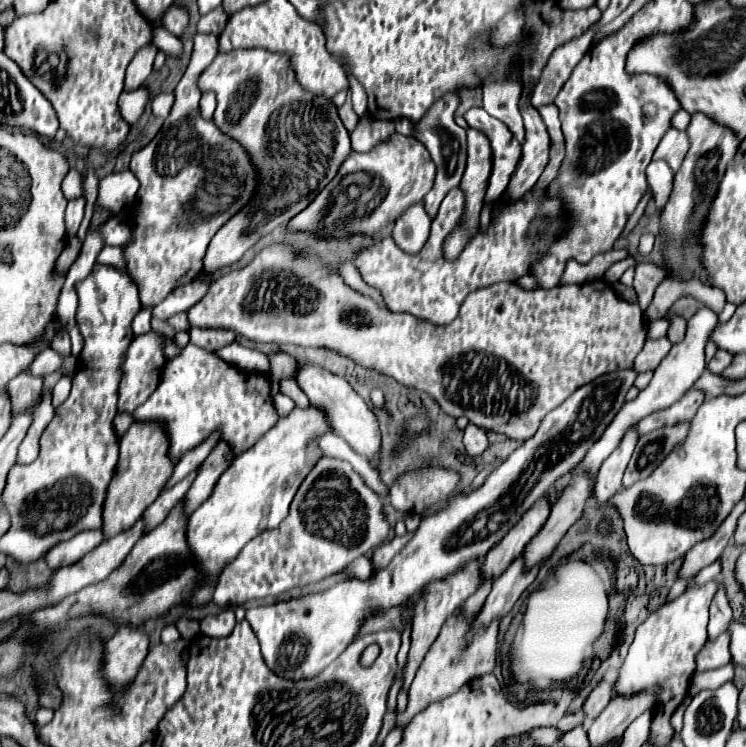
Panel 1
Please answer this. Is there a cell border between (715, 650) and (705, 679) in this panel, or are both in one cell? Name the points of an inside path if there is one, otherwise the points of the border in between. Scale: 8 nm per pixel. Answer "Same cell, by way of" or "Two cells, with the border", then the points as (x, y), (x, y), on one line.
Two cells, with the border (696, 672), (717, 669), (718, 667), (724, 667), (724, 665), (729, 665), (732, 662)

